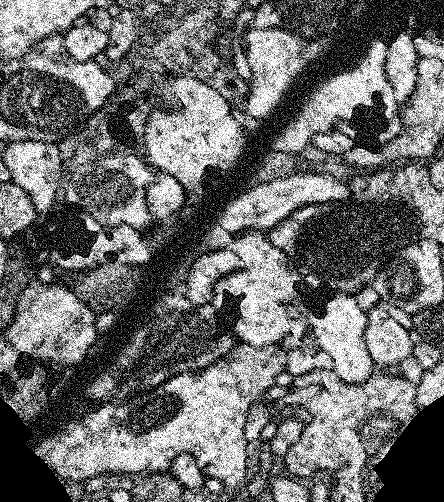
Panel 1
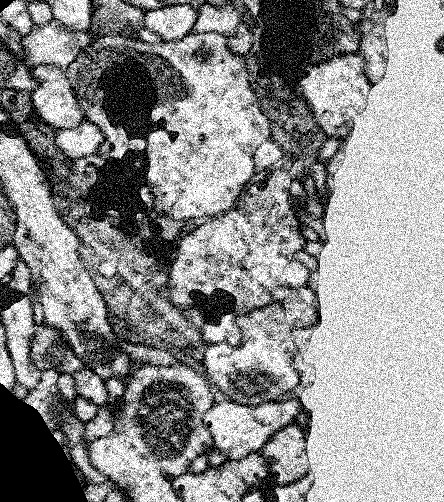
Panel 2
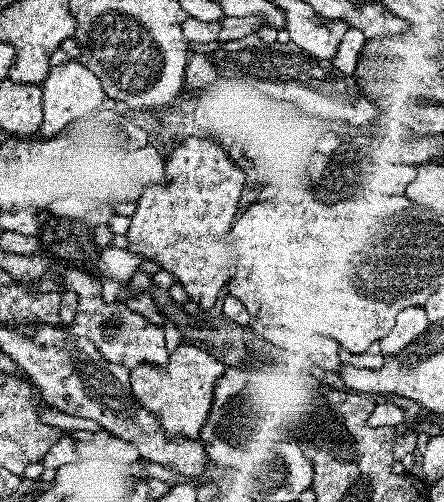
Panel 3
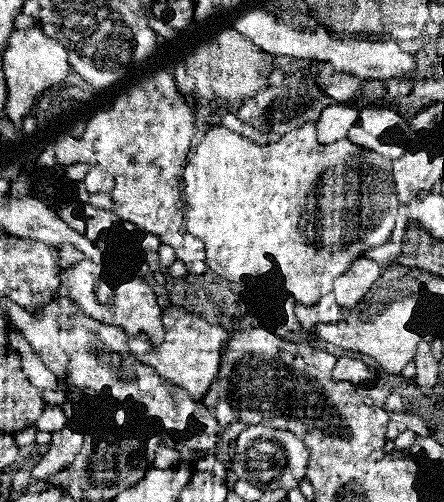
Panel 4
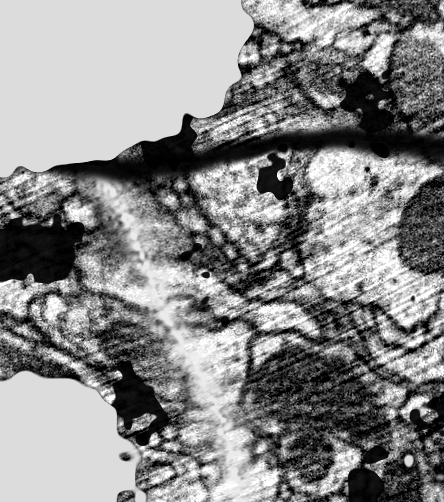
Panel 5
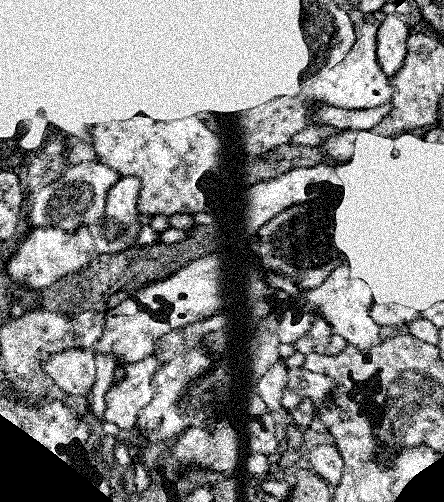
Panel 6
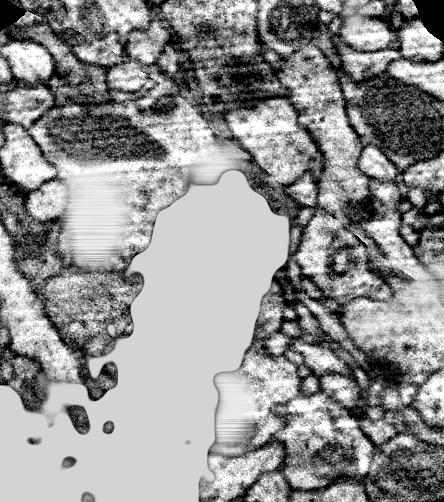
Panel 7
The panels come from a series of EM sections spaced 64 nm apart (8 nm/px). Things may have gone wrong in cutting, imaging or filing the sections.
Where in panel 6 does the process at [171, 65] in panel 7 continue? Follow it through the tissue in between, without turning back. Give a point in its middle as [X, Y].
[315, 136]

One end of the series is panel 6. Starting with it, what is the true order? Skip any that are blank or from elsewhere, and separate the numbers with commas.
6, 1, 5, 3, 4, 2, 7

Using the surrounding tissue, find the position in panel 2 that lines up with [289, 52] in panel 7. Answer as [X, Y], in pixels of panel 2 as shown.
[357, 0]

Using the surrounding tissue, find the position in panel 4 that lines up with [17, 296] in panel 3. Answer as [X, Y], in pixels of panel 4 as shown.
[2, 247]

